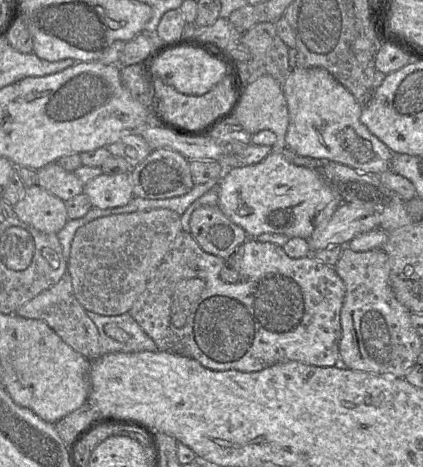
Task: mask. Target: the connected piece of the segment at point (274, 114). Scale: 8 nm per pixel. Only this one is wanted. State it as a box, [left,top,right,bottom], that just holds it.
[235,75,289,154]

